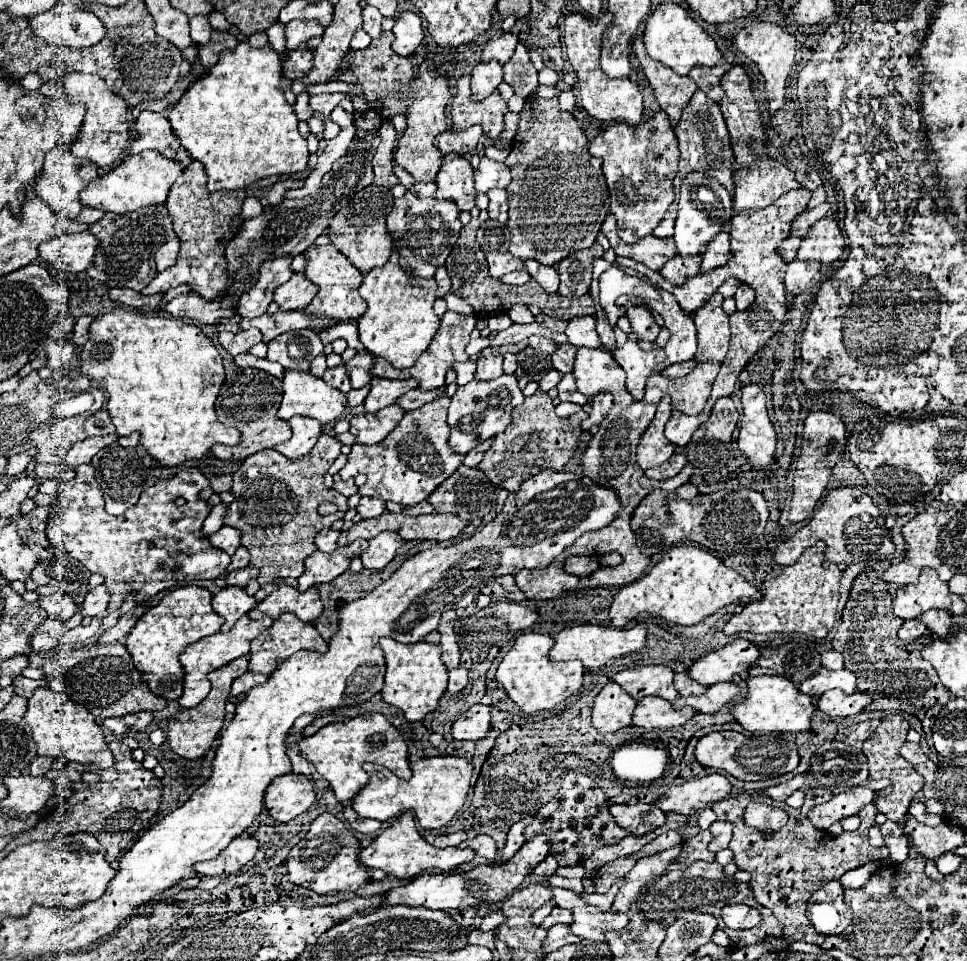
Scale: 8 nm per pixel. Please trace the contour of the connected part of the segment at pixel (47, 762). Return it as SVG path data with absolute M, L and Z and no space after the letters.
M35 758L33 760L33 764L31 764L31 774L33 776L41 776L41 774L47 774L49 772L49 768L51 768L51 758Z

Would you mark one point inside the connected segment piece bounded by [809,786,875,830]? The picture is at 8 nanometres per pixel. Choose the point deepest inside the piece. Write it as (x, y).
(848, 803)

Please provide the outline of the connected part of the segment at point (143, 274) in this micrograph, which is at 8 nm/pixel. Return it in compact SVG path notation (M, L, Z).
M147 206L131 214L105 214L99 222L89 226L89 232L99 240L99 246L87 274L109 288L131 288L137 292L141 292L157 274L155 252L159 246L175 236L165 206Z

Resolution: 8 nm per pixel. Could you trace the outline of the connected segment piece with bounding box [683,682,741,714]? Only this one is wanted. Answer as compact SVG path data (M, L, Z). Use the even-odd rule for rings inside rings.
M721 682L721 684L713 684L707 688L705 694L701 696L687 696L683 702L691 708L695 708L697 712L705 712L705 714L715 714L719 712L725 704L733 702L735 696L739 696L741 690L739 686L735 686L733 682Z

